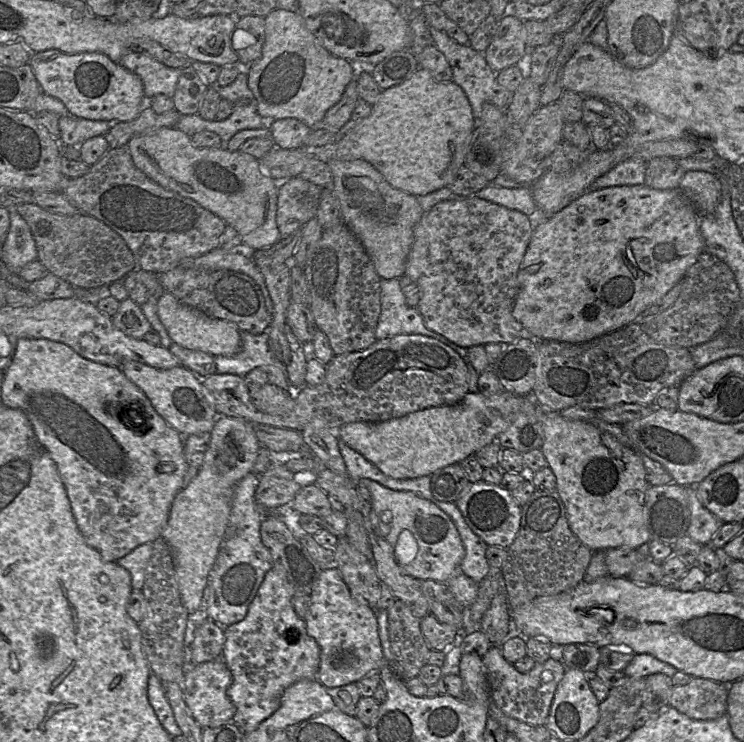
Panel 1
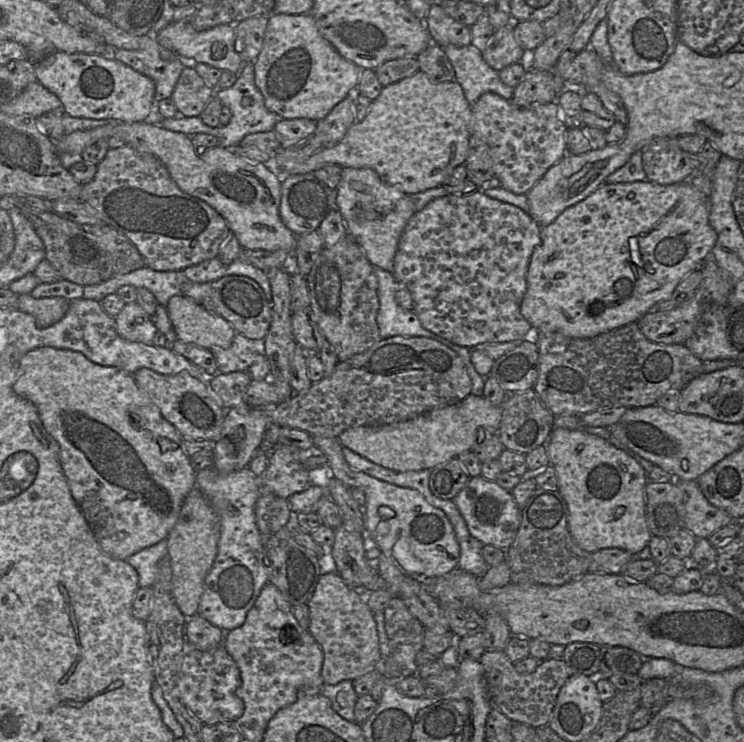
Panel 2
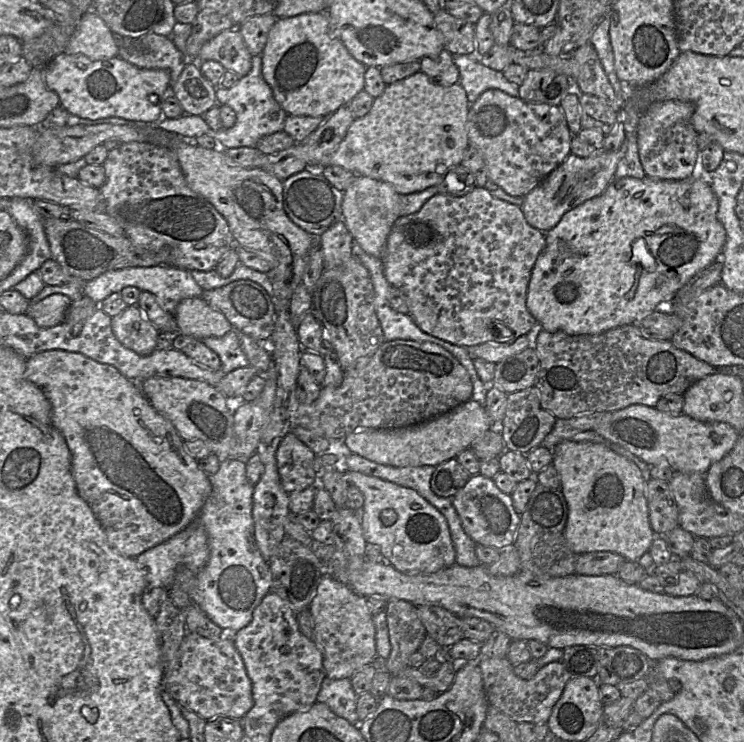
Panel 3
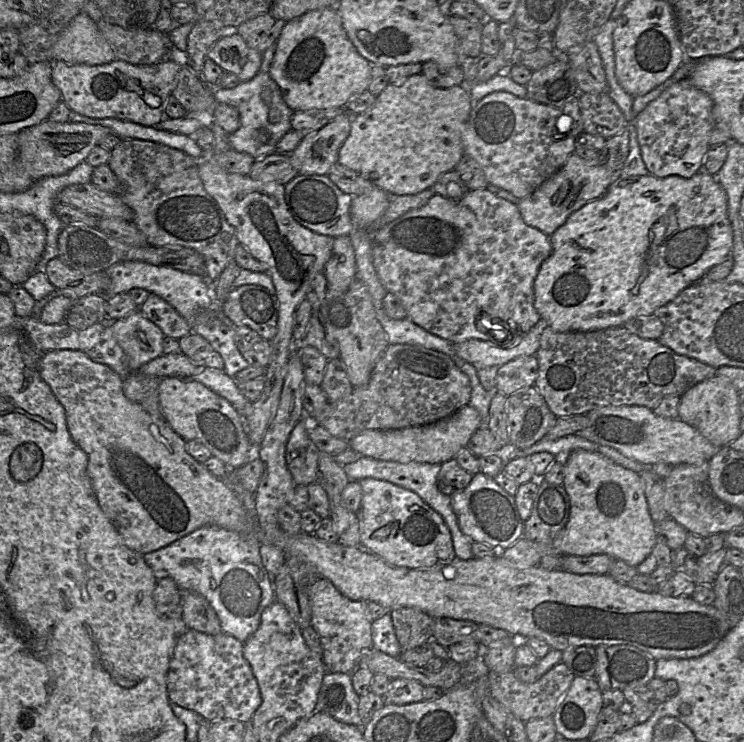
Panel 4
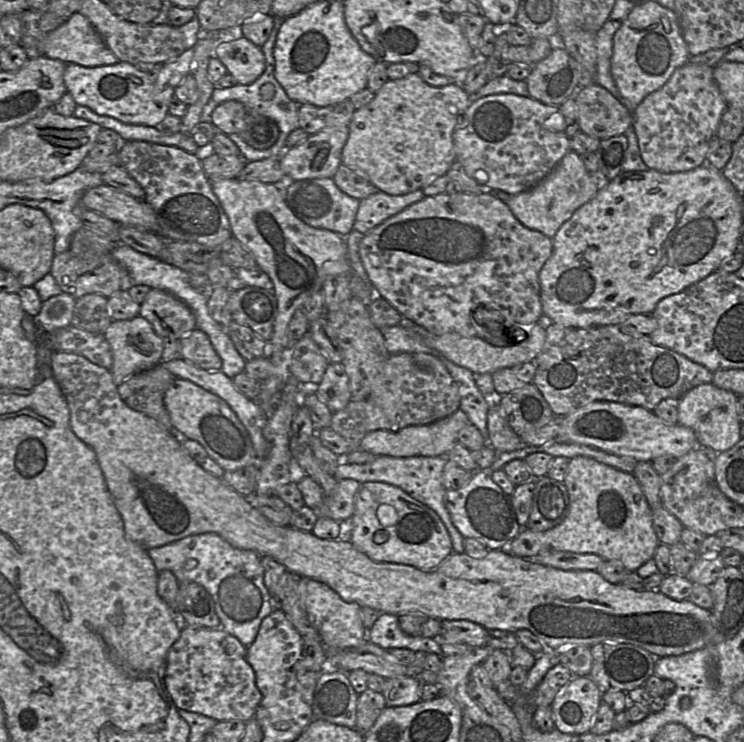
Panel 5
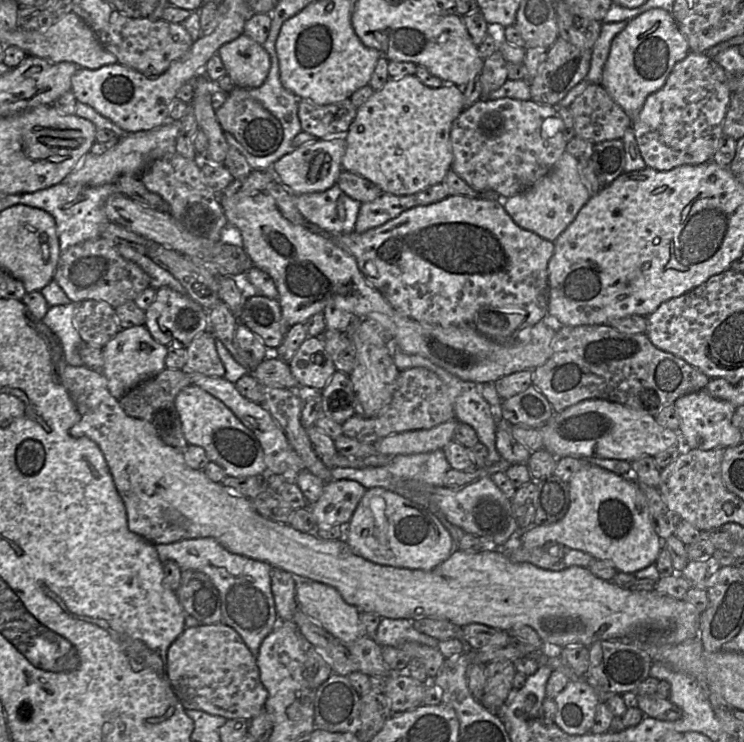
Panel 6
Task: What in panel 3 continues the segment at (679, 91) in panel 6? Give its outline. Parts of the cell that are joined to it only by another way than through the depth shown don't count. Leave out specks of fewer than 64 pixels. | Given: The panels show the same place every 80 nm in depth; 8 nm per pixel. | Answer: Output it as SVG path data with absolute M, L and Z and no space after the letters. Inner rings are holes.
M666 100L652 103L641 115L637 143L641 165L648 177L684 180L699 173L698 132L692 125L695 106L691 102Z

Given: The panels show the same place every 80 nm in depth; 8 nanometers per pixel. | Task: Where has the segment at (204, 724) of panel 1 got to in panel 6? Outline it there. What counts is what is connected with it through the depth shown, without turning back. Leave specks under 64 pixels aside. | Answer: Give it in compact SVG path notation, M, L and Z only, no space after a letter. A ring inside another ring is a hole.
M225 623L185 627L167 651L167 676L171 686L185 709L200 710L225 719L242 718L248 721L263 710L268 691L260 680L256 657L248 649L240 635Z

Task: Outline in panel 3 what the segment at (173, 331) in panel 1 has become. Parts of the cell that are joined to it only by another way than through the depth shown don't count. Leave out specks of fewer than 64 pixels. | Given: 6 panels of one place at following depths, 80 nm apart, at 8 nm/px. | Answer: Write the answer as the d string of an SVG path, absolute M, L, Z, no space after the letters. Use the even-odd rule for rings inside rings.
M200 297L181 300L174 319L178 332L198 340L222 337L233 329L226 317Z

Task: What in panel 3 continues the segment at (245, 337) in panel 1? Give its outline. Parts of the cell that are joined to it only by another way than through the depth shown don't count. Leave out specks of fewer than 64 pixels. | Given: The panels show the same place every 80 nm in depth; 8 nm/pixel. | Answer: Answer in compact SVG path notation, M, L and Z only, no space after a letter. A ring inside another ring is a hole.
M235 329L222 337L207 337L201 341L219 356L221 362L220 372L223 375L250 365L240 347L240 334Z

